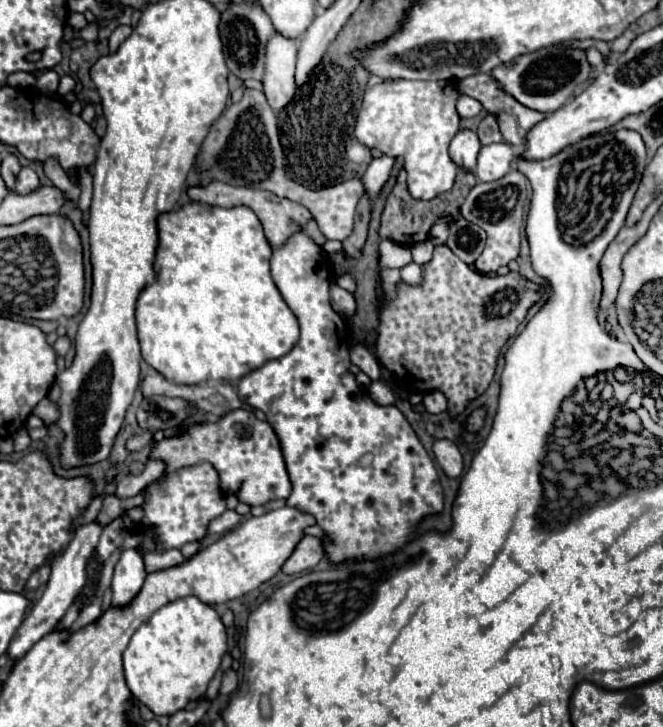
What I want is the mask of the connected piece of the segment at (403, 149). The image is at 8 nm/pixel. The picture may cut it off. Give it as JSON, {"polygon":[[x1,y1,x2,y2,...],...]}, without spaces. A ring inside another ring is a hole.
{"polygon":[[450,80,384,82,368,88,364,94,354,134,368,148,404,158,408,190,415,199,432,200,454,186,458,166,448,154,448,144,460,130,460,116,456,112,458,96,460,92]]}

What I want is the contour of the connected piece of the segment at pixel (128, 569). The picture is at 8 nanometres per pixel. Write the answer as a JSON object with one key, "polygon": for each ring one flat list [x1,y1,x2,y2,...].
{"polygon":[[136,548,122,550,112,576,112,606,126,606,140,592,144,578,146,568,140,552]]}

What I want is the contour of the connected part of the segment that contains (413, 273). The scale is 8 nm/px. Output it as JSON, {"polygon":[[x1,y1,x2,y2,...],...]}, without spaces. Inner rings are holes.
{"polygon":[[414,262,408,264,408,266,404,266,404,268,400,270,400,274,402,274,402,280,404,280,406,284,410,284,410,286,420,286,420,284,424,282,422,270,420,270]]}

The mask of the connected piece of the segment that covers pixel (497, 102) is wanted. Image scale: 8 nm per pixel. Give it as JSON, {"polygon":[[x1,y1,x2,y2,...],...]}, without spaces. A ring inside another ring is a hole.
{"polygon":[[474,74,462,78,458,80,458,86,462,94,476,98,486,112,498,114,498,124,504,140,516,148,524,148,524,138,528,136,528,130,532,130,532,126,546,118,546,114,530,110,508,96,502,88,498,88,490,74]]}

